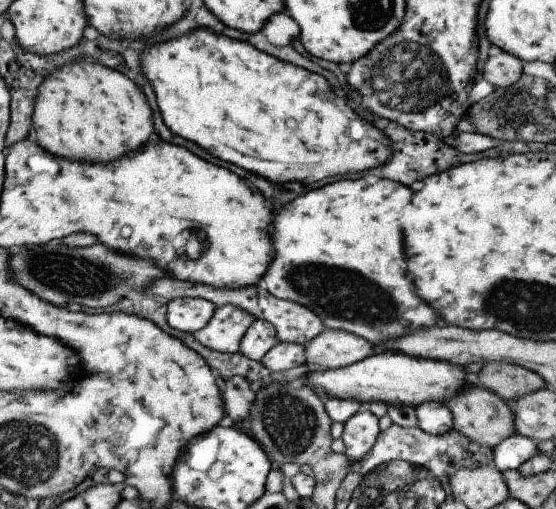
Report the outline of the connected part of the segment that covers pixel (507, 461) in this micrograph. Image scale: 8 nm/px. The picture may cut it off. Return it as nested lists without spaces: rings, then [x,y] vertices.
[[[520,434],[502,439],[492,451],[492,466],[499,470],[518,469],[530,457],[534,457],[536,442]]]

